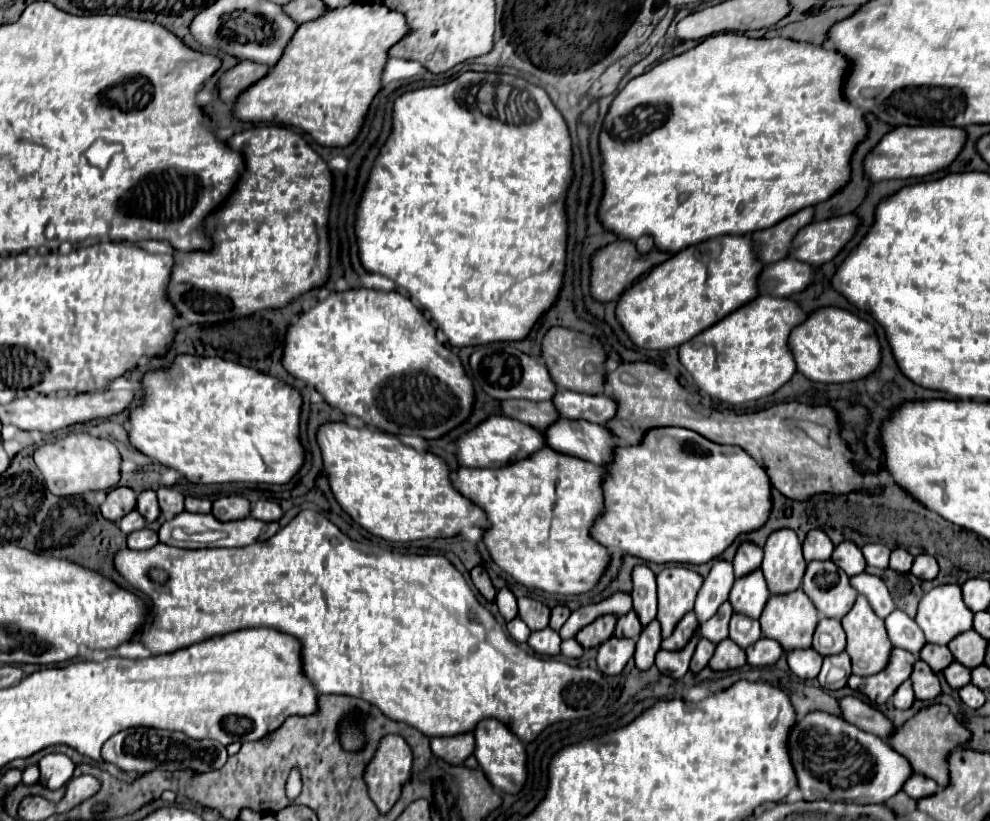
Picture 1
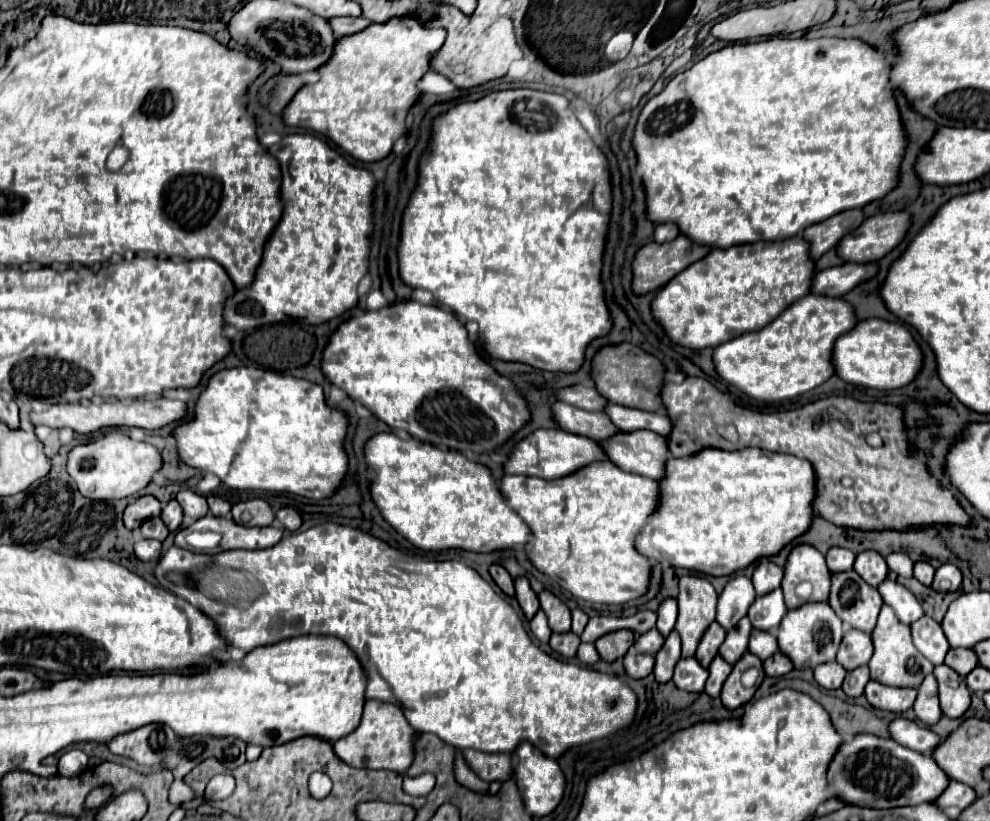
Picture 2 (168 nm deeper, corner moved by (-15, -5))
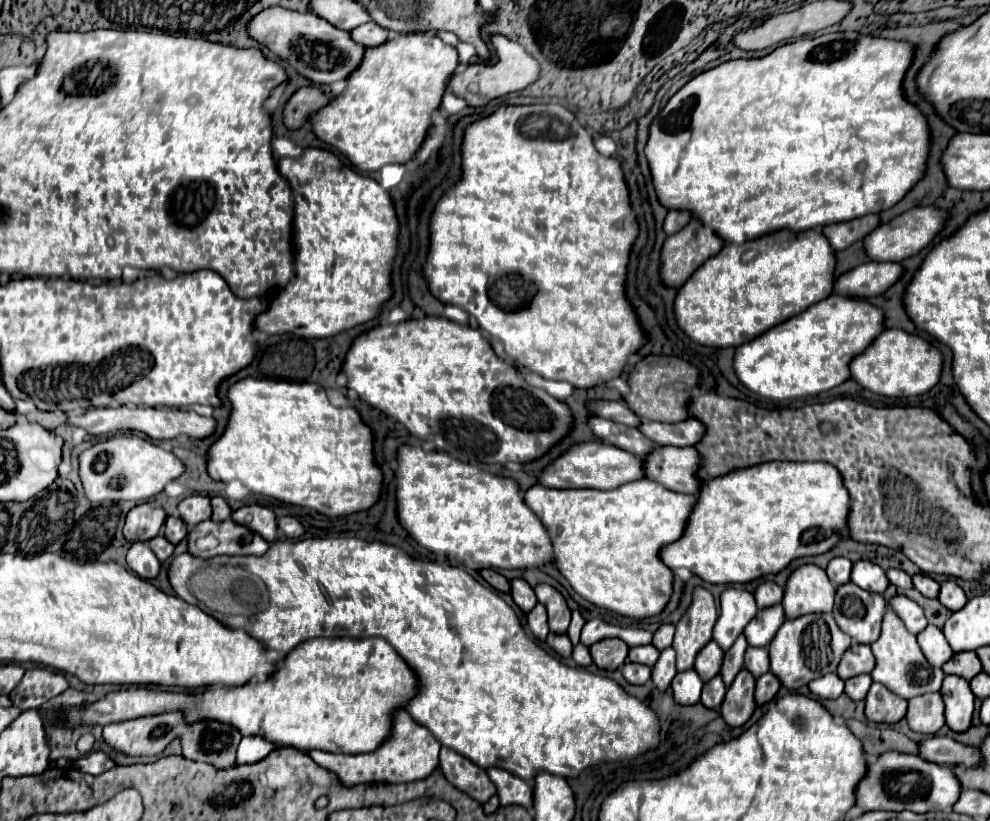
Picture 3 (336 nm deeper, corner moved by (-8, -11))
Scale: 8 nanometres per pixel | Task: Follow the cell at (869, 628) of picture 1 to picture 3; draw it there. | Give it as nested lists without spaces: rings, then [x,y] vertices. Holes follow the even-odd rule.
[[[888,609],[886,615],[884,615],[880,639],[876,643],[872,643],[872,651],[874,651],[874,657],[876,657],[876,667],[870,673],[872,681],[882,683],[884,687],[892,689],[892,693],[896,693],[904,699],[912,699],[912,697],[918,697],[918,695],[924,695],[924,693],[940,691],[942,679],[946,677],[944,671],[932,667],[926,661],[924,653],[918,647],[916,635],[908,633],[904,623],[900,621],[900,617],[892,609]]]

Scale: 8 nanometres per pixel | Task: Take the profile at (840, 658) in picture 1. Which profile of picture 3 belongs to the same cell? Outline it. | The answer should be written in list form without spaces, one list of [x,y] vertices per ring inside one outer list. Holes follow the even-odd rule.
[[[858,675],[858,677],[852,677],[852,679],[846,681],[846,695],[848,695],[850,699],[854,699],[854,701],[862,701],[862,699],[866,697],[870,685],[872,685],[870,675]]]

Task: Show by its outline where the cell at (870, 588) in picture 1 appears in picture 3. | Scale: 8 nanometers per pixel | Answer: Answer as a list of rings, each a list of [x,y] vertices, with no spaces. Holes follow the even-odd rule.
[[[896,595],[892,601],[890,601],[890,607],[896,611],[896,615],[904,621],[906,629],[914,635],[918,635],[926,625],[926,617],[924,617],[924,611],[918,603],[914,603],[912,599],[904,597],[904,595]]]

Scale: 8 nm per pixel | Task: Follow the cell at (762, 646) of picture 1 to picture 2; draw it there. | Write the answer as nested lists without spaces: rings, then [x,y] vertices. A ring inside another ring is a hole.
[[[777,651],[775,655],[771,655],[769,659],[763,661],[763,669],[769,677],[783,677],[793,669],[793,663],[781,651]]]

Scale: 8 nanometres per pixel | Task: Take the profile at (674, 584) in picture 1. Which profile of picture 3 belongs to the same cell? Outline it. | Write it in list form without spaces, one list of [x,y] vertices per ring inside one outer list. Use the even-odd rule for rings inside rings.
[[[696,587],[692,605],[676,625],[676,635],[672,643],[678,659],[678,671],[688,671],[694,667],[696,655],[712,639],[716,619],[718,613],[712,593],[702,587]]]

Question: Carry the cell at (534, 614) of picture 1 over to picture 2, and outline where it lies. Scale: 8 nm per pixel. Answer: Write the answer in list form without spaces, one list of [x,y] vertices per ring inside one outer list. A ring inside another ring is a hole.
[[[549,591],[539,593],[539,603],[547,615],[547,621],[549,621],[549,627],[553,633],[565,633],[571,629],[571,613],[565,603],[561,603]]]

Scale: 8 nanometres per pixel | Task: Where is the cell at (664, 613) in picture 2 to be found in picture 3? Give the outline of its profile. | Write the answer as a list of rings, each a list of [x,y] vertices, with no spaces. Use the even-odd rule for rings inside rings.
[[[662,625],[656,633],[654,633],[654,641],[652,645],[662,651],[664,647],[670,647],[672,645],[672,639],[674,639],[674,625]]]

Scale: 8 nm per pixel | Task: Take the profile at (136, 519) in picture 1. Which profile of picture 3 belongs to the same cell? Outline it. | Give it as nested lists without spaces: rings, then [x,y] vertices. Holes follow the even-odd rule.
[[[158,535],[158,537],[150,539],[148,545],[150,545],[150,549],[156,553],[156,557],[158,557],[162,563],[174,555],[174,545],[172,545],[168,539],[164,539],[164,535]]]

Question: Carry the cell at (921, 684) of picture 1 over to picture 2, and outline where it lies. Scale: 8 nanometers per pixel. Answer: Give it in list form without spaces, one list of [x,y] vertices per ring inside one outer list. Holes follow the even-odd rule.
[[[937,665],[933,675],[939,683],[939,703],[943,715],[951,719],[961,717],[971,703],[971,691],[961,683],[959,675],[947,665]]]

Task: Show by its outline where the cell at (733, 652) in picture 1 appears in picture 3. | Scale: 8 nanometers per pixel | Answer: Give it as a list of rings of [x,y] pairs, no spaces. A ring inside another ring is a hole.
[[[742,669],[736,675],[736,679],[734,679],[732,687],[728,689],[728,693],[722,701],[722,707],[720,707],[720,713],[730,727],[742,727],[752,717],[752,713],[756,709],[755,687],[756,679],[746,669]]]

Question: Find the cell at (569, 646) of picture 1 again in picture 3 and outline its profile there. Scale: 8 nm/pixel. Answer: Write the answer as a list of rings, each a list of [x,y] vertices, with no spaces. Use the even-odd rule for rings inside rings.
[[[578,643],[578,645],[574,647],[572,659],[574,659],[578,665],[582,665],[582,667],[588,667],[588,665],[592,663],[592,657],[590,657],[590,651],[588,651],[588,647],[586,647],[586,645],[582,645],[582,643]]]

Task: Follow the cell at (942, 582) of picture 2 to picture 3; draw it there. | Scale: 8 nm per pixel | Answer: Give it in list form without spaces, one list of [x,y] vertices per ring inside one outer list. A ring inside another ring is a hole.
[[[946,581],[942,583],[942,589],[940,589],[940,603],[944,607],[948,607],[950,611],[960,611],[966,603],[968,603],[968,597],[966,593],[956,585],[956,581]]]

